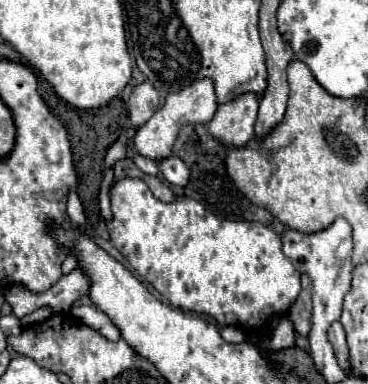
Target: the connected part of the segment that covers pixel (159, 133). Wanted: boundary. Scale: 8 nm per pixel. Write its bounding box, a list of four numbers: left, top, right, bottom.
[135,80,217,160]

